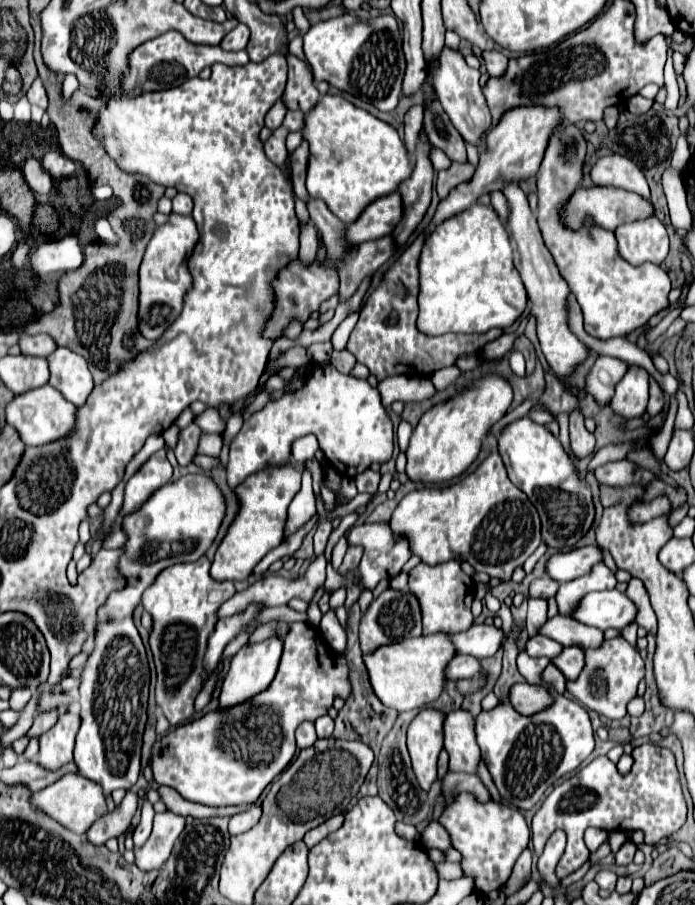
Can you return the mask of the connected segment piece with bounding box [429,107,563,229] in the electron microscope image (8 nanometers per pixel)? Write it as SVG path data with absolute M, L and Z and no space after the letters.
M517 107L513 111L507 111L499 119L495 129L491 129L487 135L489 151L481 153L481 161L477 165L473 181L459 185L457 189L453 189L449 193L449 197L445 201L439 203L429 229L433 229L437 223L445 221L447 217L461 213L463 209L473 205L475 199L483 193L501 191L503 185L511 179L523 181L527 177L533 177L543 161L543 153L549 143L549 135L553 133L553 127L557 127L557 123L561 123L561 121L563 121L563 113L559 107Z

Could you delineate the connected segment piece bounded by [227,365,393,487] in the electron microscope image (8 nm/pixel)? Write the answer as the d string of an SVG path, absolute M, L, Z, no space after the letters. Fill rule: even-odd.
M315 365L311 375L307 377L307 383L303 389L267 403L261 411L253 413L249 419L245 419L241 431L235 435L233 443L229 443L229 463L231 463L231 467L227 465L229 487L237 487L241 483L241 479L245 479L247 475L251 475L255 471L261 471L263 467L267 467L267 463L271 463L271 465L289 463L291 461L291 443L307 433L317 435L319 445L321 445L329 465L347 479L357 477L375 461L377 463L389 461L391 453L393 453L393 425L381 403L379 391L375 387L371 387L367 383L367 379L357 379L353 375L341 375L333 367Z

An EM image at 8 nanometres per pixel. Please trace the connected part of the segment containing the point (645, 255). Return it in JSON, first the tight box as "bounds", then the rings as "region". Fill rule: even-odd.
{"bounds":[615,215,669,265],"region":[[[655,215],[643,221],[633,221],[629,225],[617,227],[615,239],[619,255],[631,265],[639,265],[643,261],[659,265],[669,251],[667,231]]]}

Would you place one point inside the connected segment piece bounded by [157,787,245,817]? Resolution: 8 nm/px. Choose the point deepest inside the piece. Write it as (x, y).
(173, 801)

